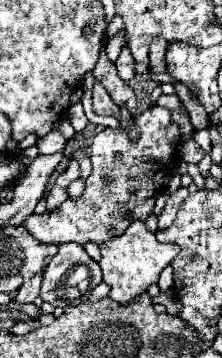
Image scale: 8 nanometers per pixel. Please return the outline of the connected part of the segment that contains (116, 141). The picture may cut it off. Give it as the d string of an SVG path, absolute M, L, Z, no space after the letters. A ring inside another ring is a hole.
M149 107L133 117L133 125L139 129L139 139L131 141L123 127L105 127L93 137L91 163L93 171L85 181L85 191L79 199L67 199L53 213L31 213L23 221L25 229L43 243L85 245L93 241L97 245L121 235L131 221L145 221L155 205L155 195L165 185L165 177L175 171L179 125L173 123L171 111L163 107Z

